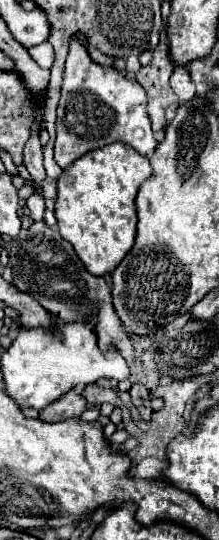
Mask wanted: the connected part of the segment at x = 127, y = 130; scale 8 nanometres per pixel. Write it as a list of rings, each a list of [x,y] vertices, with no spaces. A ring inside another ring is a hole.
[[[73,40],[65,62],[61,100],[57,106],[55,162],[65,170],[83,154],[113,142],[131,144],[143,156],[152,153],[158,142],[154,138],[145,106],[147,96],[137,82],[131,82],[125,78],[125,74],[111,66],[95,64],[89,58],[87,48]]]

